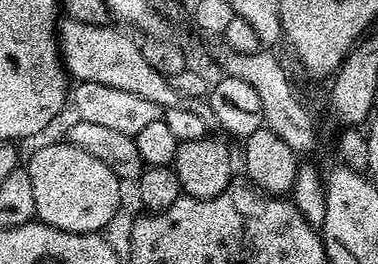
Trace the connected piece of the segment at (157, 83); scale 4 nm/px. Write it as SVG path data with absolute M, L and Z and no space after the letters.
M68 18L59 25L58 37L63 65L73 79L100 82L101 85L139 94L142 98L156 102L164 110L181 105L182 97L171 87L167 77L153 70L145 61L141 45L124 33L112 29L112 26L94 26Z

